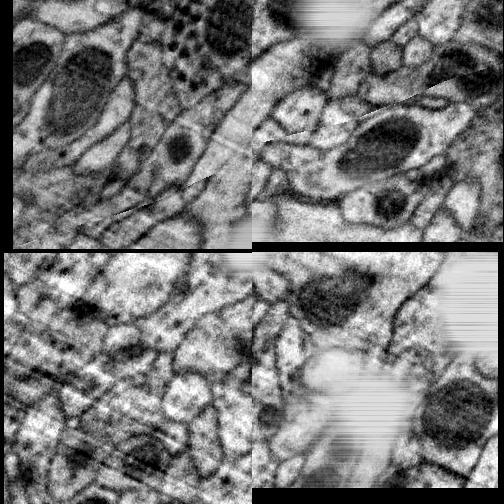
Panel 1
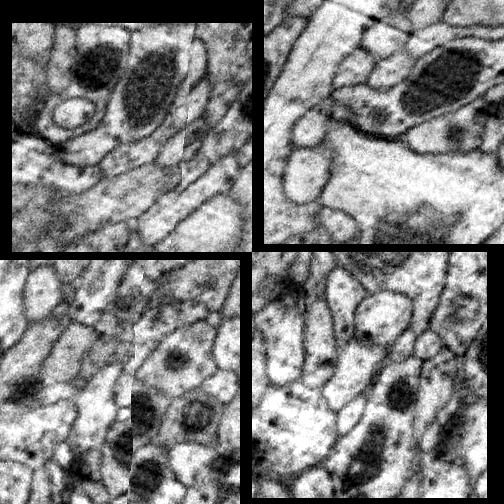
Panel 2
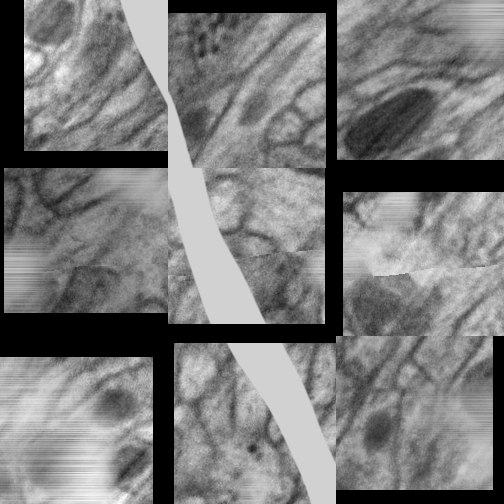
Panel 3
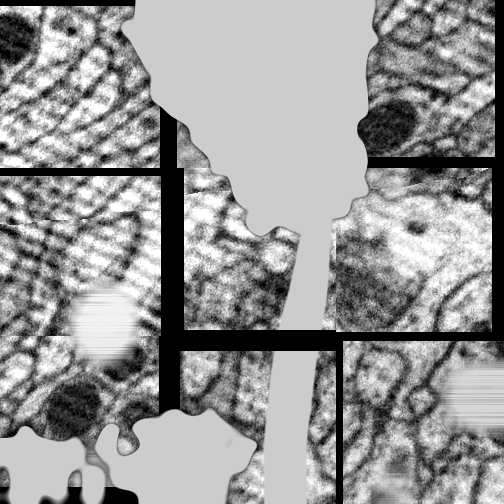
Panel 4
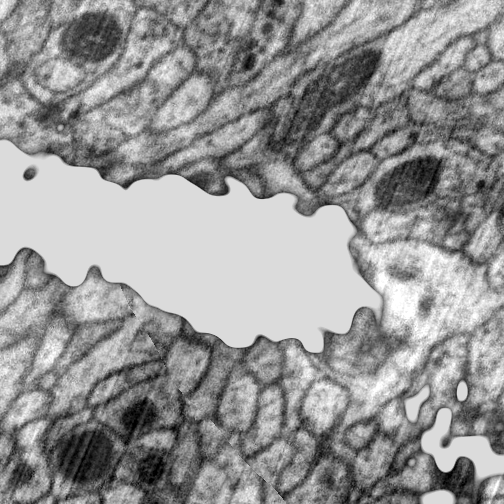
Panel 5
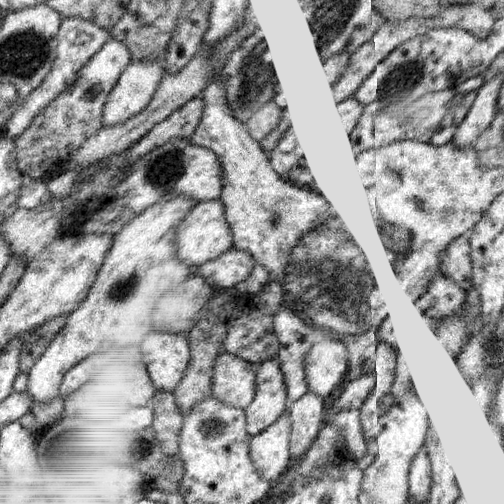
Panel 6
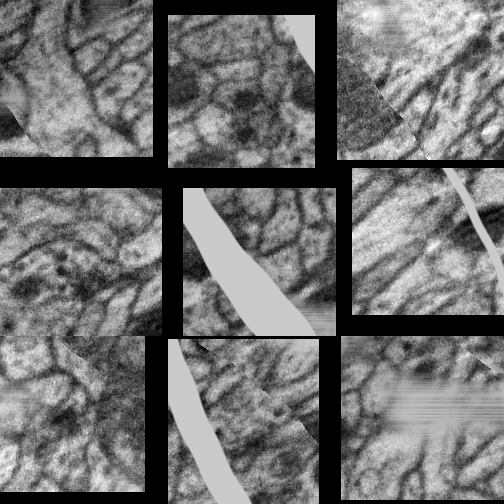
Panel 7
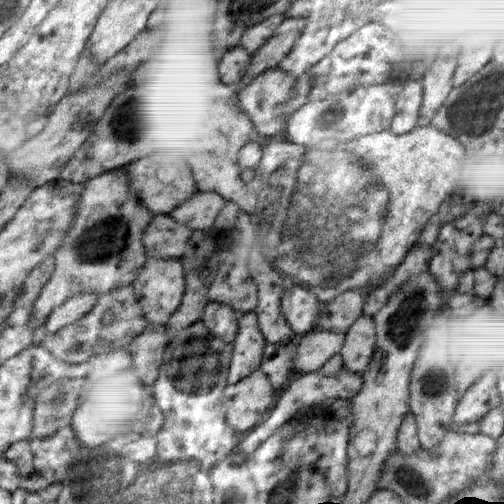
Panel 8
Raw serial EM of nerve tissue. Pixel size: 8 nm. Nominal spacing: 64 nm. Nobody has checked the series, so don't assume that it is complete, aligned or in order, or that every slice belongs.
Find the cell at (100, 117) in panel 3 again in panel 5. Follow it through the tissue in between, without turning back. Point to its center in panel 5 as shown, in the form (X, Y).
(191, 98)

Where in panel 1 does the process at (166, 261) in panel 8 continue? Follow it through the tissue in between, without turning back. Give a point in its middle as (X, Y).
(186, 395)

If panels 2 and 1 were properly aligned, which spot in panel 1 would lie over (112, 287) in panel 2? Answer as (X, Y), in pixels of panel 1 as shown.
(70, 294)

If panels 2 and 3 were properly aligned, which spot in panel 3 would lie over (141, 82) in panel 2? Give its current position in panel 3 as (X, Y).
(88, 41)

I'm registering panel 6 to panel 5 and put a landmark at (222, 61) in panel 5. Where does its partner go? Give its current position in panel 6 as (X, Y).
(155, 53)

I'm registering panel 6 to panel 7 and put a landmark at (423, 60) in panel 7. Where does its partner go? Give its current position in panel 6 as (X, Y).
(448, 223)

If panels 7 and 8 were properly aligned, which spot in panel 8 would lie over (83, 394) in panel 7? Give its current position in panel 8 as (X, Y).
(237, 213)

